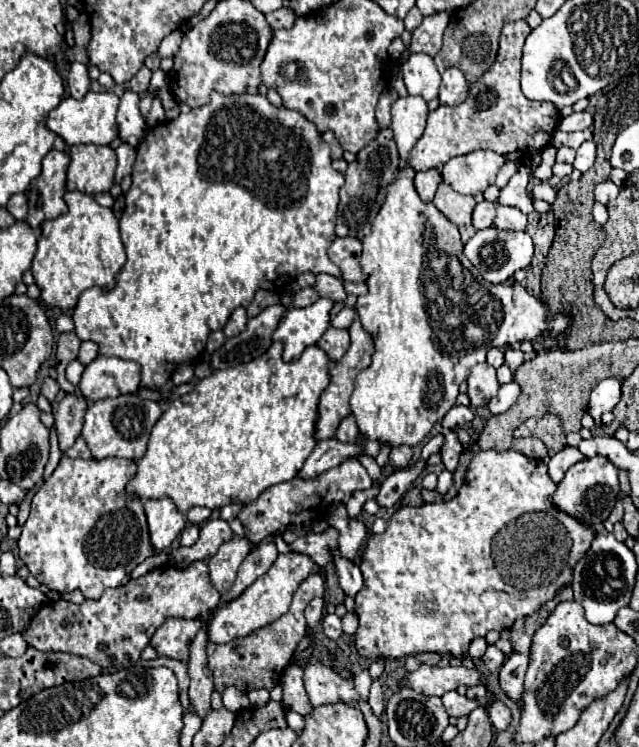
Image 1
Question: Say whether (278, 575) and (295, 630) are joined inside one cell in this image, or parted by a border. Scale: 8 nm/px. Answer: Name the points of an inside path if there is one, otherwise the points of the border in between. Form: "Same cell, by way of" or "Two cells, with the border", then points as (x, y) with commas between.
Two cells, with the border (241, 638), (270, 624), (279, 616), (286, 614), (291, 607), (293, 596), (297, 588), (303, 583), (303, 580), (306, 580), (311, 574), (321, 573)

